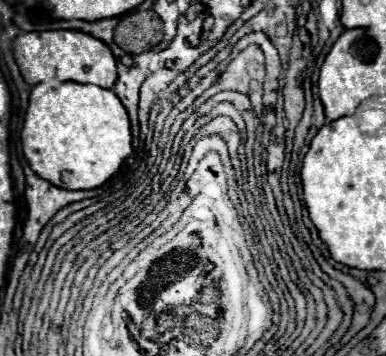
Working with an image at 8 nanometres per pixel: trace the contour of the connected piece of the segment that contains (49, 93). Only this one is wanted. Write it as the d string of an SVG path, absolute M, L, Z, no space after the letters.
M48 79L30 93L22 127L22 151L34 173L66 189L96 189L132 153L130 119L110 89L90 83Z

